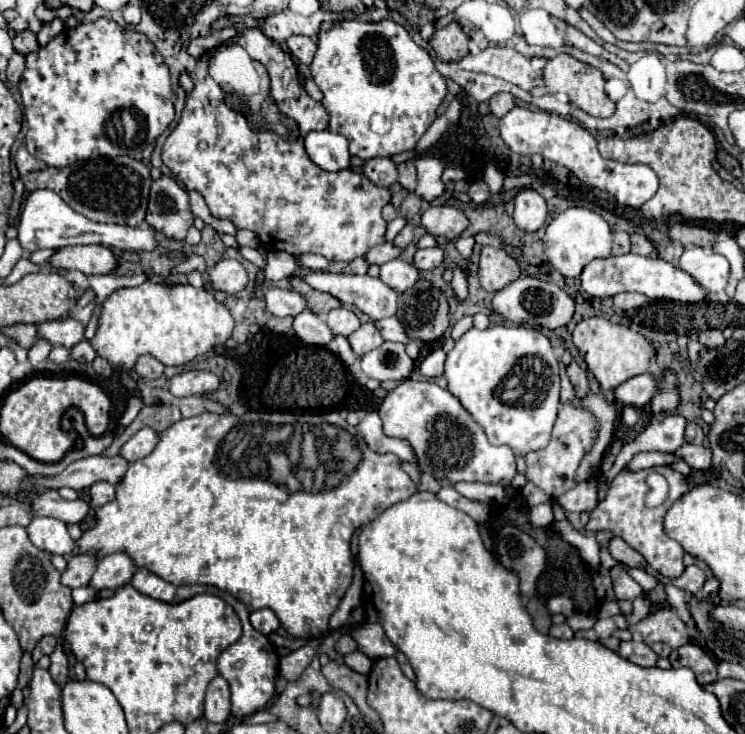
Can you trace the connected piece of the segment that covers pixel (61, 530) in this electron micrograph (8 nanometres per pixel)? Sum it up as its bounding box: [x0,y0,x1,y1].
[26,517,74,555]

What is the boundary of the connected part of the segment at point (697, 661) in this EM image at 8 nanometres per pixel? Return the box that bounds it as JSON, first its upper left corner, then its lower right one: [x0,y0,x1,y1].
[668,643,718,685]

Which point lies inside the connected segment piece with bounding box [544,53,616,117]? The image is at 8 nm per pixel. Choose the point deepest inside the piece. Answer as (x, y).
(584, 85)

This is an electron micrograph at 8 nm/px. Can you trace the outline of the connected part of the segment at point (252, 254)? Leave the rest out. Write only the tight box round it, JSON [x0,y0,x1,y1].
[238,247,264,267]

